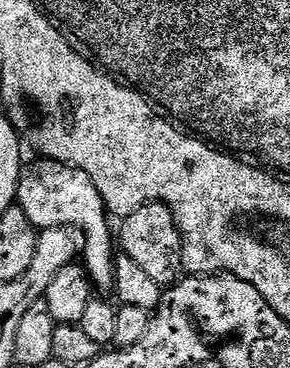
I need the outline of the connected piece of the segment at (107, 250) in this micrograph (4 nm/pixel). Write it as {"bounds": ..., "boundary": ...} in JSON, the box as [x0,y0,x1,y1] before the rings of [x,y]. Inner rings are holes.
{"bounds":[16,159,116,290],"boundary":[[[37,159],[20,170],[19,189],[16,191],[17,206],[21,207],[26,217],[30,218],[37,230],[70,227],[79,229],[84,235],[82,262],[92,279],[95,288],[108,290],[114,285],[116,245],[114,231],[110,229],[111,220],[107,207],[98,193],[90,175],[80,167],[66,166],[52,159]]]}

